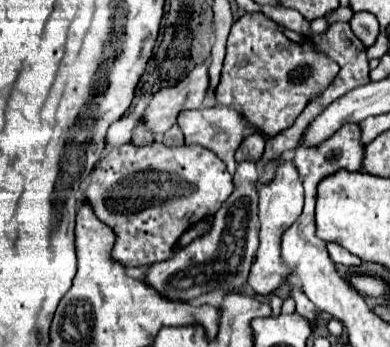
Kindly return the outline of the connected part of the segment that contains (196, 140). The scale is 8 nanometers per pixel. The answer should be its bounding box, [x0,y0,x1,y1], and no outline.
[177,106,249,174]

